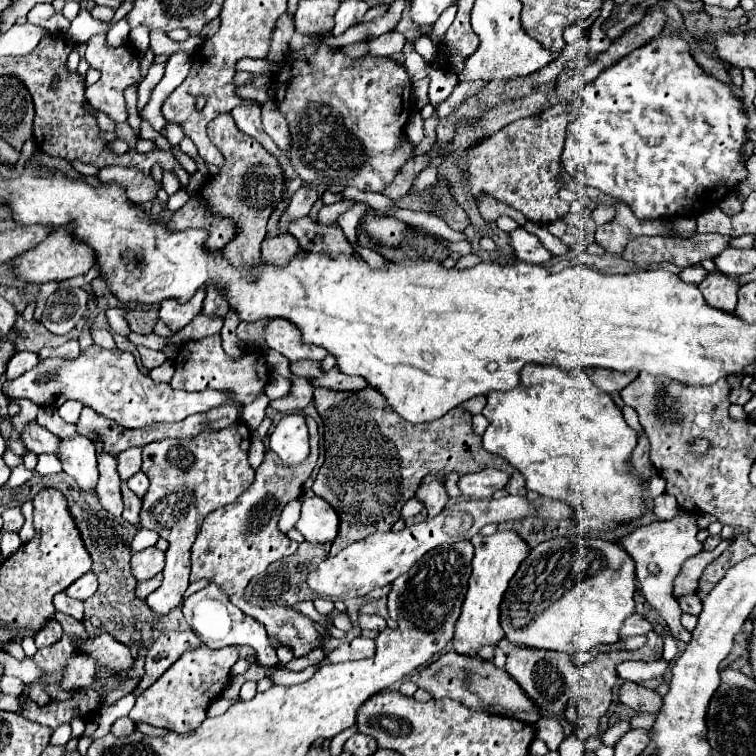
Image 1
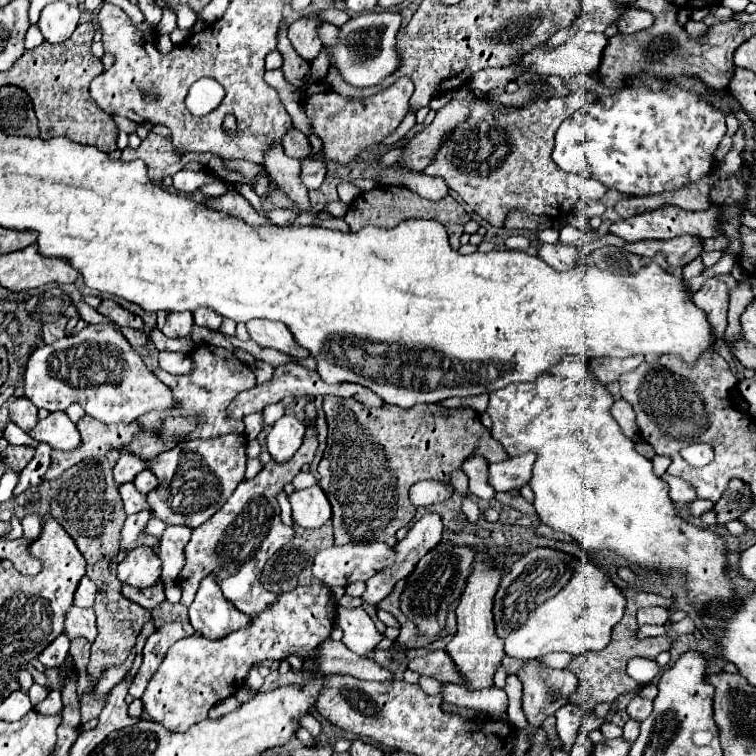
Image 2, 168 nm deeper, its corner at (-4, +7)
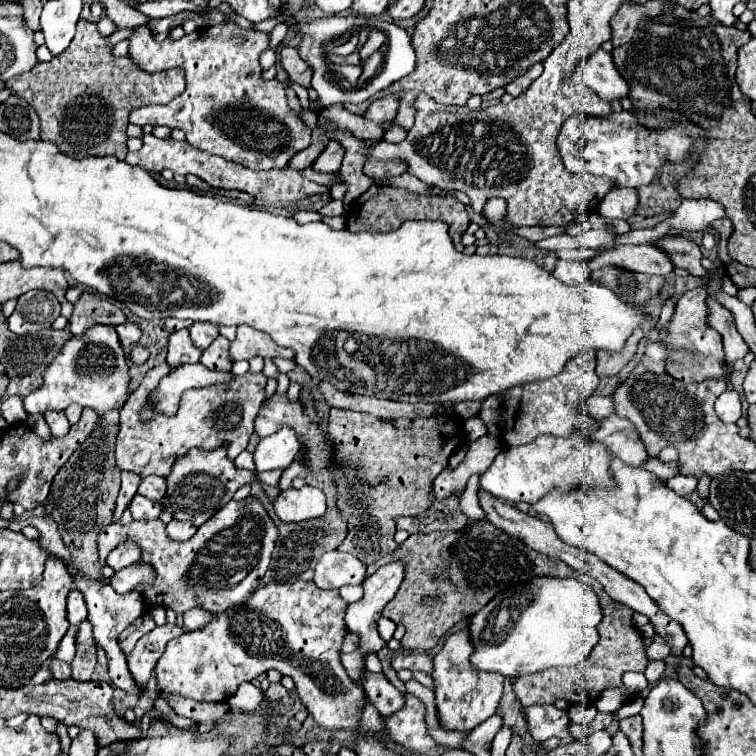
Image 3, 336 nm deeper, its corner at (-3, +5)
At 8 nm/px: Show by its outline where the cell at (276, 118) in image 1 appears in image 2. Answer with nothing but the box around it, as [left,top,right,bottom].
[283,127,311,159]

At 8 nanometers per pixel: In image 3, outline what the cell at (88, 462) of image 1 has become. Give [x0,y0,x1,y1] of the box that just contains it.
[42,411,70,437]

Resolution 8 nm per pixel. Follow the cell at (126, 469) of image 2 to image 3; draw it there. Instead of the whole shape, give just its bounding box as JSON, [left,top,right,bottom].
[112,471,142,523]

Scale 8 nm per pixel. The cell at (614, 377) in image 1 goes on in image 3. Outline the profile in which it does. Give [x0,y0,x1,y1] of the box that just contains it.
[596,329,644,377]

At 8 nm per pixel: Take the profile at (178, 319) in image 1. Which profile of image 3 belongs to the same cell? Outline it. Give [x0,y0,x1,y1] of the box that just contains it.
[168,329,202,367]

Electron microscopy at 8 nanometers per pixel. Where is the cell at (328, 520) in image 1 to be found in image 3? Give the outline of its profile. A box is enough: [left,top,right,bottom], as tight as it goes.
[274,485,326,523]

